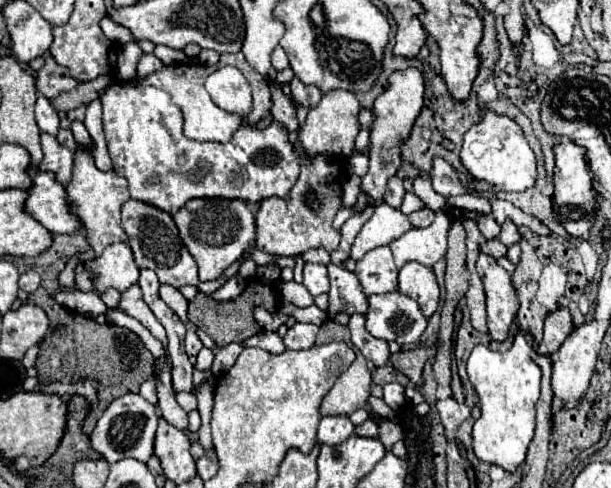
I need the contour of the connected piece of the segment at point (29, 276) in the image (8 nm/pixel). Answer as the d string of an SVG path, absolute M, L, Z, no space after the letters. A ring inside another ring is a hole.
M26 270L22 276L20 276L20 288L30 294L34 292L36 288L40 286L40 274L36 270Z

